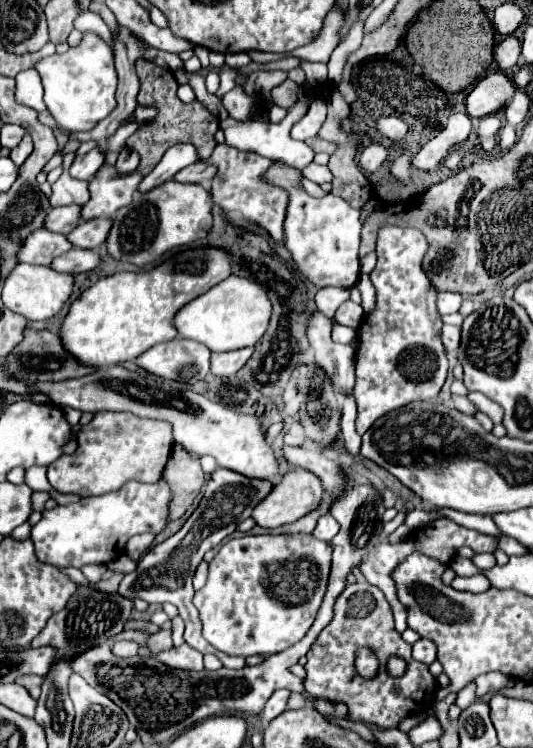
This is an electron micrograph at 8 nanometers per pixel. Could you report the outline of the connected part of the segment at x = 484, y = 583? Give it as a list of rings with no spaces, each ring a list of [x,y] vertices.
[[[481,573],[472,577],[456,577],[452,581],[452,587],[458,591],[470,591],[470,593],[484,593],[491,587],[491,583],[485,575]]]

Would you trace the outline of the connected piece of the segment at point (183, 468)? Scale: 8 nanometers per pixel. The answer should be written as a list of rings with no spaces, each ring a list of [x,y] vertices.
[[[174,445],[172,455],[164,469],[164,479],[172,489],[172,503],[168,505],[168,521],[176,521],[198,497],[202,485],[206,483],[200,463],[190,457],[180,445]]]

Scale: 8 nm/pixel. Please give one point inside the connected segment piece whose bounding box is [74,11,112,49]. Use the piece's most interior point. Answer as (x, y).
(89, 21)

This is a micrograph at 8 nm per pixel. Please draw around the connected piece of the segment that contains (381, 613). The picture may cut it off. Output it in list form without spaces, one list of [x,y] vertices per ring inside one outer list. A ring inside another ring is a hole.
[[[358,581],[354,585],[348,585],[344,593],[338,597],[334,605],[332,623],[320,633],[320,637],[308,651],[306,655],[308,675],[304,685],[306,685],[306,691],[316,697],[346,703],[352,719],[362,719],[384,729],[396,727],[400,719],[408,715],[424,713],[428,707],[432,707],[434,693],[438,689],[436,679],[428,671],[428,665],[414,661],[410,653],[412,653],[412,647],[394,629],[392,607],[386,601],[384,593],[380,593],[380,589],[376,589],[374,585],[368,585],[366,581]],[[366,645],[376,645],[376,659],[380,661],[380,669],[374,679],[360,677],[354,667],[356,651]],[[390,655],[406,657],[408,671],[404,677],[396,679],[386,673],[386,659]]]

